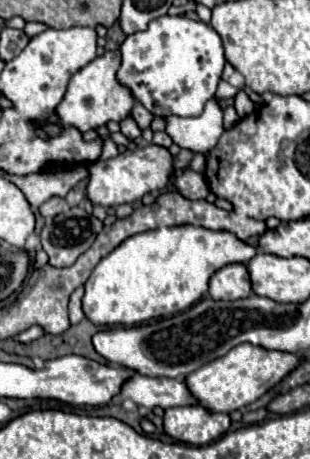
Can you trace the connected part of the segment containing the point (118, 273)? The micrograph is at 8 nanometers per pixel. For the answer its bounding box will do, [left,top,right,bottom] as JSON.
[82,224,258,326]

